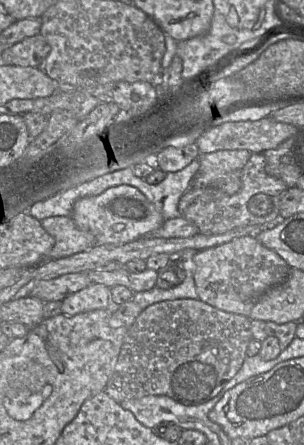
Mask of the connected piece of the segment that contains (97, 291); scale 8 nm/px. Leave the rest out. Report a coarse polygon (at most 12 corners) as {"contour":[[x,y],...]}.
{"contour":[[99,283],[62,300],[63,314],[72,316],[110,309],[110,288]]}

